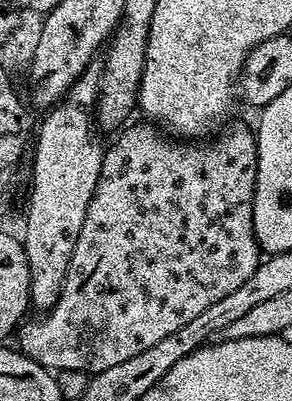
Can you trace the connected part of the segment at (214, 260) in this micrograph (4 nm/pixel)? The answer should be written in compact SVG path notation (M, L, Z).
M236 122L233 126L225 125L219 133L207 140L173 140L161 133L155 125L144 125L148 126L129 125L121 129L115 135L116 143L105 149L102 172L98 176L98 184L94 188L90 208L86 208L86 220L82 220L82 232L78 232L78 244L74 244L74 256L70 256L70 268L66 272L65 283L62 284L60 299L43 316L36 316L40 318L34 319L33 322L25 321L19 327L20 353L25 354L27 358L33 358L47 370L53 372L81 370L91 376L106 368L114 368L114 364L123 364L125 360L131 360L133 356L146 352L146 348L154 348L158 340L171 336L175 330L182 328L182 324L194 320L194 316L199 316L204 309L210 308L210 304L222 300L222 296L230 296L230 292L235 292L241 284L246 284L246 280L254 276L254 272L262 261L262 251L256 243L254 212L252 211L258 168L256 135L253 127L243 126L242 123Z

